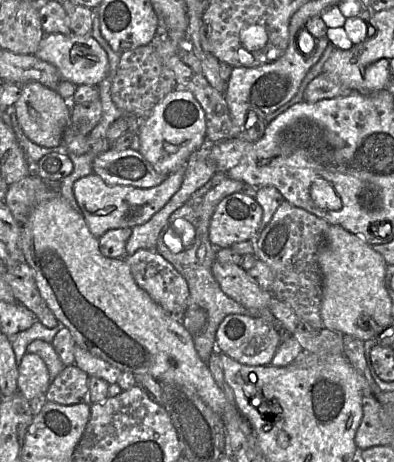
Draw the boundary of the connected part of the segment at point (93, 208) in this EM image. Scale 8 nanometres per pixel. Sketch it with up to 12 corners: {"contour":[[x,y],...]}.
{"contour":[[185,166],[159,185],[110,185],[95,173],[73,193],[91,233],[149,221],[180,189]]}

